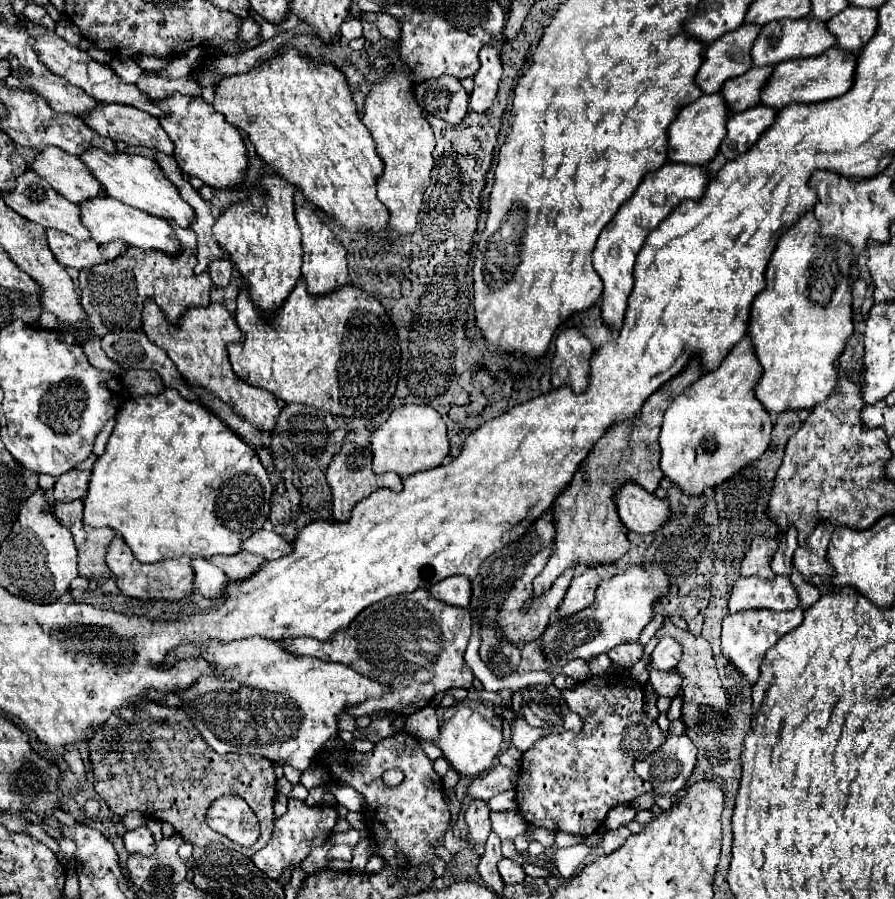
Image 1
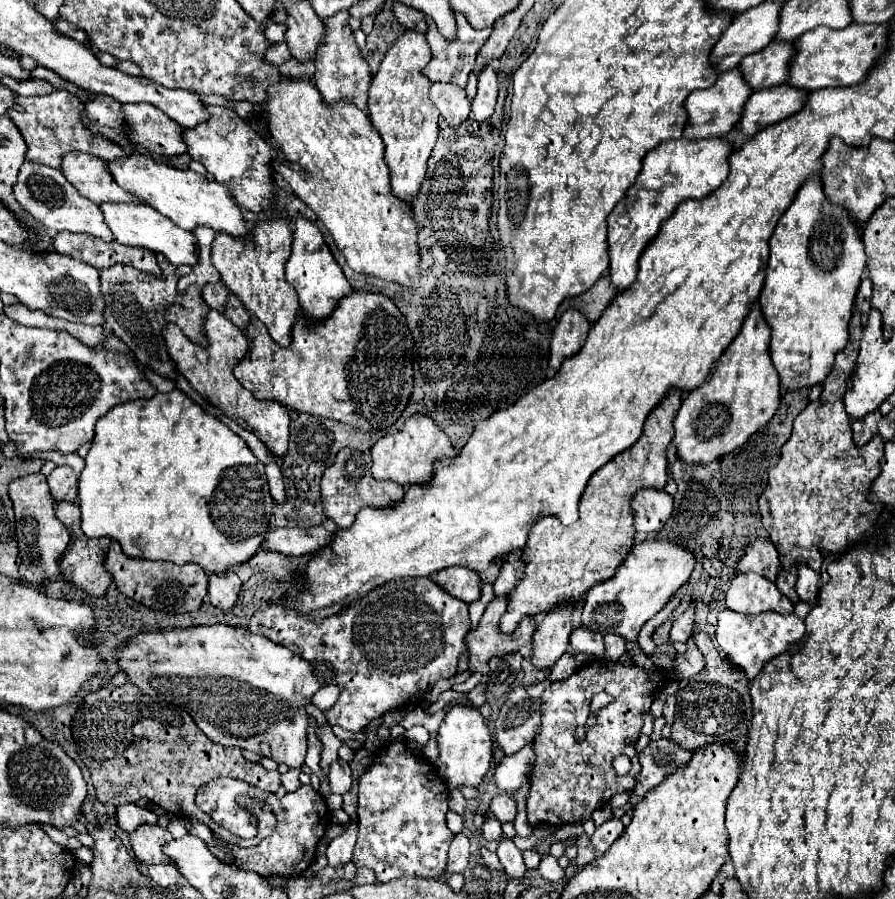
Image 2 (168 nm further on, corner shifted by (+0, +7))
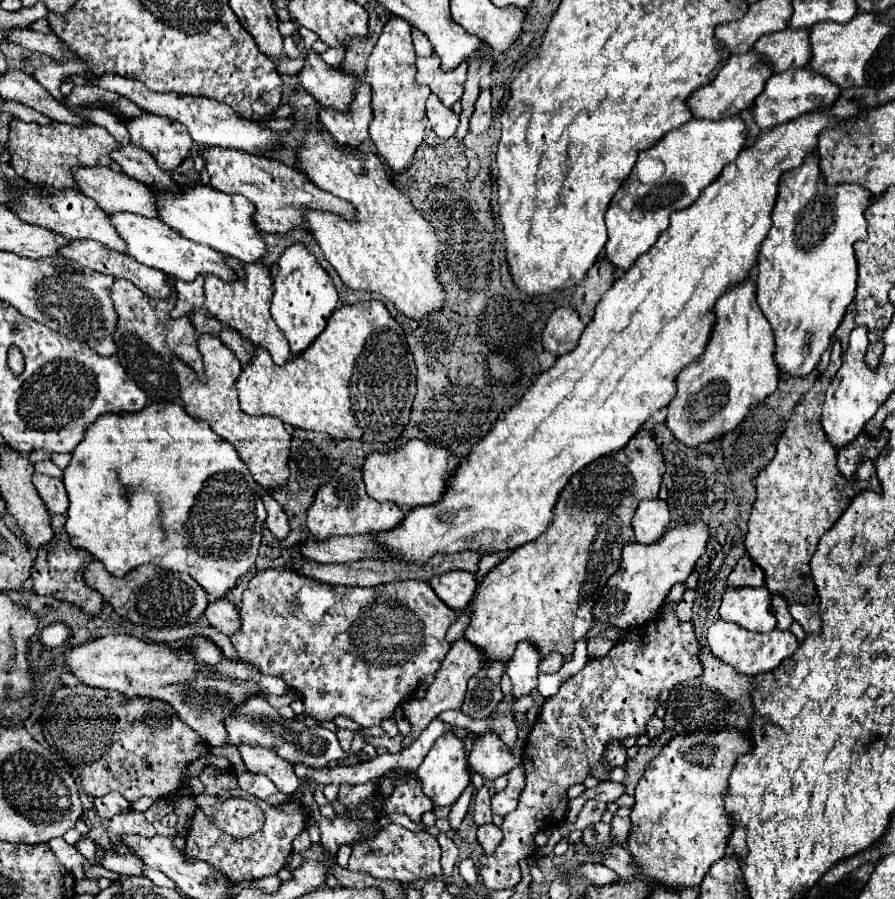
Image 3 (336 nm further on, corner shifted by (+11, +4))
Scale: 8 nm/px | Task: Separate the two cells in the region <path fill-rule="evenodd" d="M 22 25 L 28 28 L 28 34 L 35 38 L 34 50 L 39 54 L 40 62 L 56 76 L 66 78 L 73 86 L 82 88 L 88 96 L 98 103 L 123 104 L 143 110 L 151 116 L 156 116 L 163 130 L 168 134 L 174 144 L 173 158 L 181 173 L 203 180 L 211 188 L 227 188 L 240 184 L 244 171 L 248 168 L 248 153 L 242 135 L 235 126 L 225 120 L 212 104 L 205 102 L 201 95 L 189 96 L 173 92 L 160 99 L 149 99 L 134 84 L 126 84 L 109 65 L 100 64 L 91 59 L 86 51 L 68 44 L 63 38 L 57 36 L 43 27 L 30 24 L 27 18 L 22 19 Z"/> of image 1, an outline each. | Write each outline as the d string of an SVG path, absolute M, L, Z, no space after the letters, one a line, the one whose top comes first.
M27 18L22 19L22 25L27 27L28 34L35 38L34 50L39 54L40 62L44 63L47 69L54 72L56 76L66 78L67 82L73 84L73 86L82 88L88 96L92 96L92 99L97 100L98 103L123 104L143 110L157 118L164 116L164 112L160 111L160 108L157 108L155 104L152 104L152 99L143 94L134 84L126 84L109 65L100 64L98 61L95 62L88 56L86 51L68 44L63 38L57 36L55 31L51 32L46 30L46 28L30 24Z
M179 92L152 99L152 104L164 112L164 116L158 118L159 123L174 144L172 156L182 174L200 178L214 189L241 183L248 168L248 153L242 135L212 104L205 102L201 95L189 96Z

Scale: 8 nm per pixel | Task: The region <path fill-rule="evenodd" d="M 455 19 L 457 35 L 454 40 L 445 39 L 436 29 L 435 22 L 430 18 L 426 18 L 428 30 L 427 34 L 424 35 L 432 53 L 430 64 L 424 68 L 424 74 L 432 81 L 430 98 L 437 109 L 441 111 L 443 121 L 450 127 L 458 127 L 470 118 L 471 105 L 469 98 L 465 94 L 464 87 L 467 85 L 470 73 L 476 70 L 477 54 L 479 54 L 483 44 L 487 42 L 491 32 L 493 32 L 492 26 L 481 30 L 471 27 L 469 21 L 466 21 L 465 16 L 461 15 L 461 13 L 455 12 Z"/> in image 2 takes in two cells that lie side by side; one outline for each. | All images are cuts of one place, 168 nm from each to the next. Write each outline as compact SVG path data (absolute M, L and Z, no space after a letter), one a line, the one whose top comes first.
M455 12L455 19L457 35L454 40L449 41L436 29L435 22L430 20L430 18L426 18L428 30L424 37L426 37L427 44L431 50L432 59L430 64L425 66L424 74L432 82L452 83L458 85L460 88L464 88L467 85L470 73L476 70L475 63L477 54L479 54L483 44L487 42L491 32L493 32L493 27L477 30L471 27L469 21L466 21L465 16L461 15L461 13Z
M432 82L430 98L450 127L458 127L470 118L471 105L464 88L452 83Z

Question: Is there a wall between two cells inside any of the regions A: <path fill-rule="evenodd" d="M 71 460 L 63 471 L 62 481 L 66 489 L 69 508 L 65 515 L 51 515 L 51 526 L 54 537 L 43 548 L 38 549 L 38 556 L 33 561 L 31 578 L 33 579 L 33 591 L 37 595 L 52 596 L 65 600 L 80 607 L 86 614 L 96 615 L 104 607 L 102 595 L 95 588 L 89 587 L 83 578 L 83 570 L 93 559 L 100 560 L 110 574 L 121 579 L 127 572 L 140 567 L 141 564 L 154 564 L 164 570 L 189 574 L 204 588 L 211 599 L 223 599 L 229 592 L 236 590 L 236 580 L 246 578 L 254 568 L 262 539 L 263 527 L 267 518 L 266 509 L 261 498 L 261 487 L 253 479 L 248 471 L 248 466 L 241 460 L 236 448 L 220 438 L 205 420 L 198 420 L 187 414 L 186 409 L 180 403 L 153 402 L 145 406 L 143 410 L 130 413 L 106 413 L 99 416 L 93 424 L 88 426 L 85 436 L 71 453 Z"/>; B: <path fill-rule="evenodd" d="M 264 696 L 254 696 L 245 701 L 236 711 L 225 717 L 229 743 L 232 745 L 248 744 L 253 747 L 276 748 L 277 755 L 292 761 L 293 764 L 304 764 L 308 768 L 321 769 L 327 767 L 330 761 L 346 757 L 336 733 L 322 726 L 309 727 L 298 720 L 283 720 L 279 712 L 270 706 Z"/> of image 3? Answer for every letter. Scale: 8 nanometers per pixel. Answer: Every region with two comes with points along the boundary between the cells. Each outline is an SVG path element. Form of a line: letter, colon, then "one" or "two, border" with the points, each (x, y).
A: two, border (65, 515), (64, 528), (69, 541), (75, 547), (82, 547), (93, 558)
B: one

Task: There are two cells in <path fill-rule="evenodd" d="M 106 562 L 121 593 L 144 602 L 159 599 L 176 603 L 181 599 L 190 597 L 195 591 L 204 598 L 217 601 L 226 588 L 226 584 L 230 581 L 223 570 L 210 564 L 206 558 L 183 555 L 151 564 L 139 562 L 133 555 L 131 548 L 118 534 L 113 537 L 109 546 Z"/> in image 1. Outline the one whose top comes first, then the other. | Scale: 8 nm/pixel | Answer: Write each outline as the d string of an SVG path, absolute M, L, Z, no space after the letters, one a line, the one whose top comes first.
M116 534L109 546L106 562L116 579L121 593L125 594L125 596L138 599L138 601L150 602L153 599L159 599L176 603L181 599L190 597L195 592L192 557L183 555L151 564L139 562L133 555L131 548L127 546L125 540Z
M192 557L192 571L194 572L194 591L204 598L214 601L220 599L226 584L230 581L225 572L201 557Z

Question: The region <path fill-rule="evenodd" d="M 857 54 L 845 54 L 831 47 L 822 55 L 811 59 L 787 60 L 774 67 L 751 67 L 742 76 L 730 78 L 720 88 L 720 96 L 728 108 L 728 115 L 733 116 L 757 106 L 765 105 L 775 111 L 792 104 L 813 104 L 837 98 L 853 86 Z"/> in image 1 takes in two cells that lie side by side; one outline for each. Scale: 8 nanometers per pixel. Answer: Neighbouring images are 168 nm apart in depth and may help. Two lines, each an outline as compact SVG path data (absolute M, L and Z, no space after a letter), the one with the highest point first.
M831 47L822 55L811 59L787 60L776 64L760 93L760 104L775 111L792 104L813 104L837 98L853 86L857 54L845 54Z
M751 67L742 76L730 78L720 88L720 96L733 116L760 104L760 93L773 67Z

